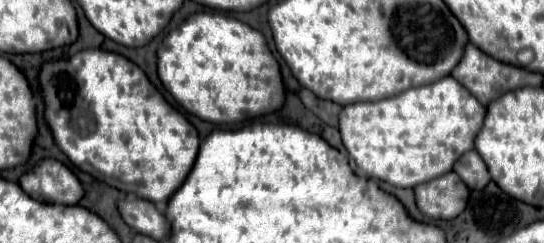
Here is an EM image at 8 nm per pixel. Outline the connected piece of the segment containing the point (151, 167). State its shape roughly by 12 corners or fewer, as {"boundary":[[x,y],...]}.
{"boundary":[[43,62],[51,136],[77,168],[161,206],[197,130],[137,64]]}

